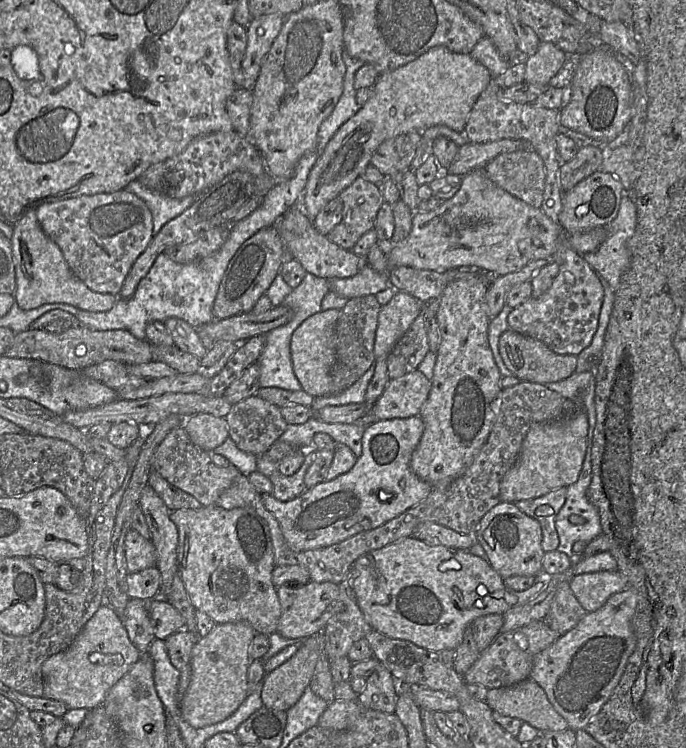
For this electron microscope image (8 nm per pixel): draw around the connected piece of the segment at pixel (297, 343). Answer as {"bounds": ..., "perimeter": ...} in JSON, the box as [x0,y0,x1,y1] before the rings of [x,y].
{"bounds":[290,309,339,397],"perimeter":[[[329,309],[313,314],[303,321],[291,336],[290,351],[293,372],[302,390],[313,397],[338,394],[333,393],[331,368],[335,361],[336,323],[339,313],[338,309]]]}

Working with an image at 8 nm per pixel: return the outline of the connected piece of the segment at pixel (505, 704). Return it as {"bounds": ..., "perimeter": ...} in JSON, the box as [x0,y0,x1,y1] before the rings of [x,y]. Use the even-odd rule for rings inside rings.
{"bounds":[485,679,569,732],"perimeter":[[[531,679],[513,686],[488,689],[485,702],[493,712],[519,719],[540,732],[564,731],[569,727],[566,720],[554,709],[543,688]]]}

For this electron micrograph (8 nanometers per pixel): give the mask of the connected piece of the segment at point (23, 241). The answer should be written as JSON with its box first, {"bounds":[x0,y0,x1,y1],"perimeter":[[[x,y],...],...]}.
{"bounds":[10,208,119,312],"perimeter":[[[35,208],[25,212],[13,225],[10,240],[16,279],[13,296],[22,310],[38,308],[44,304],[63,303],[84,311],[105,312],[110,310],[119,298],[118,295],[90,290],[72,273],[59,246],[39,225]]]}

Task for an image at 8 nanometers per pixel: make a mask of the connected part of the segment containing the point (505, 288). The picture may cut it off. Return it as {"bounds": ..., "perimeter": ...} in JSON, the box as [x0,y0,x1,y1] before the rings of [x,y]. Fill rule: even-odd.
{"bounds":[486,254,554,318],"perimeter":[[[554,254],[550,255],[548,258],[534,260],[518,271],[495,276],[488,284],[486,292],[486,304],[490,317],[493,318],[501,312],[506,305],[506,297],[511,288],[530,280],[541,267],[554,260],[551,259],[553,255]]]}

